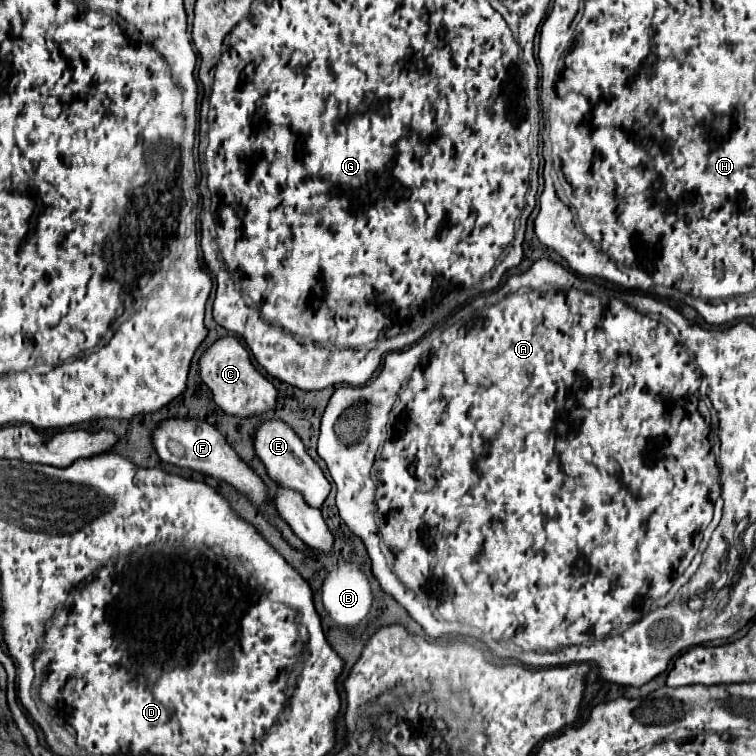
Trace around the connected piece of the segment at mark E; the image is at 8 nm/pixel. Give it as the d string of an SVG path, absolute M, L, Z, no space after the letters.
M267 419L267 421L259 423L253 433L253 449L255 449L255 455L263 461L269 477L275 477L275 481L279 481L281 485L303 493L303 497L309 505L313 505L313 507L323 505L323 501L327 499L327 495L331 491L331 485L325 479L319 465L305 451L305 445L299 439L299 435L285 421Z

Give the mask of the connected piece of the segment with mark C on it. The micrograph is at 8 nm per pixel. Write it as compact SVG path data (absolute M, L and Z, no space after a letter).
M219 337L203 351L199 359L199 375L201 381L211 389L215 403L229 415L247 417L255 413L265 413L275 407L277 389L253 367L247 349L235 337Z

